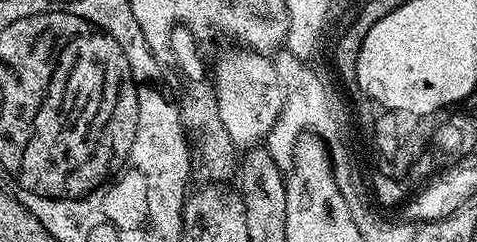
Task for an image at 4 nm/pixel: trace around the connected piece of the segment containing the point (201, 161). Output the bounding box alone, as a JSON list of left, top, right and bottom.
[170,26,237,182]

